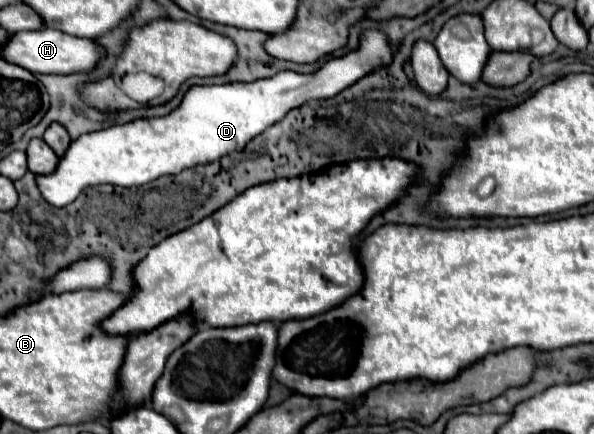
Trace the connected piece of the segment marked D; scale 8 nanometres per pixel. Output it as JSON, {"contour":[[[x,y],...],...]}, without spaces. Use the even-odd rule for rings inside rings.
{"contour":[[[365,30],[361,34],[361,46],[355,52],[349,52],[341,58],[329,60],[323,68],[319,68],[313,74],[299,74],[299,72],[279,72],[273,78],[263,78],[255,82],[229,82],[219,86],[191,86],[177,110],[173,110],[169,116],[163,118],[139,118],[127,124],[111,126],[105,130],[89,132],[79,136],[71,142],[67,154],[59,160],[59,166],[53,174],[47,176],[35,176],[37,188],[43,194],[43,198],[49,204],[55,206],[67,206],[71,204],[79,192],[87,186],[95,184],[117,184],[117,186],[143,186],[147,182],[157,180],[165,174],[179,174],[185,168],[193,168],[197,164],[211,164],[223,156],[229,156],[233,152],[241,152],[247,142],[251,142],[257,134],[279,122],[291,108],[299,108],[305,102],[321,100],[321,98],[333,98],[347,86],[355,84],[365,74],[373,72],[375,68],[383,68],[393,60],[389,40],[379,30]]]}

